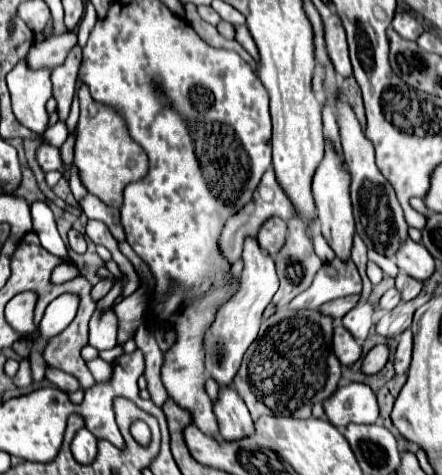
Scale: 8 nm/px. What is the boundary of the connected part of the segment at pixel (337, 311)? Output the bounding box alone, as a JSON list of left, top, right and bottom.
[319,295,359,323]

